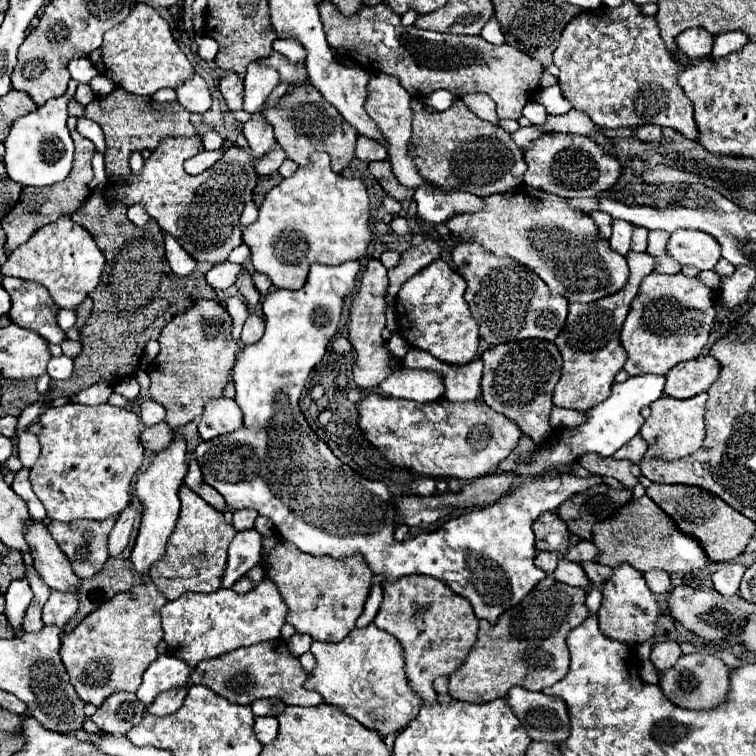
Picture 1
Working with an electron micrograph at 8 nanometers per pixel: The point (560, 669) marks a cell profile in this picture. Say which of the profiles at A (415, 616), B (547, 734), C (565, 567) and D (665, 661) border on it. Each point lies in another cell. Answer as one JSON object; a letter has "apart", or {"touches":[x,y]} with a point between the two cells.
{"A":{"touches":[470,649]},"B":{"touches":[523,687]},"C":{"touches":[566,583]},"D":"apart"}

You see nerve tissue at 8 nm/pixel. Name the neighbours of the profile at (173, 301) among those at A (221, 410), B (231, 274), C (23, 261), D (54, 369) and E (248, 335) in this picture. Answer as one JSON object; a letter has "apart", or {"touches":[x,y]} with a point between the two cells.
{"A":"apart","B":{"touches":[206,279]},"C":{"touches":[97,247]},"D":{"touches":[70,377]},"E":"apart"}

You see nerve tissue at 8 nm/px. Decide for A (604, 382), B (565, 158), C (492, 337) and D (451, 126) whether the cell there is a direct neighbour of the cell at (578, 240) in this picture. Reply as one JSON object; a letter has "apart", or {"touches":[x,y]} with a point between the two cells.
{"A":{"touches":[607,295]},"B":{"touches":[545,191]},"C":{"touches":[519,263]},"D":{"touches":[502,191]}}

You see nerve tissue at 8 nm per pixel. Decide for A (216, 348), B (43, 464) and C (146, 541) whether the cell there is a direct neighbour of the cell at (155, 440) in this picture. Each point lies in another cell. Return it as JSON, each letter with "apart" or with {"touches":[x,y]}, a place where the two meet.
{"A":{"touches":[169,425]},"B":{"touches":[139,439]},"C":{"touches":[166,447]}}

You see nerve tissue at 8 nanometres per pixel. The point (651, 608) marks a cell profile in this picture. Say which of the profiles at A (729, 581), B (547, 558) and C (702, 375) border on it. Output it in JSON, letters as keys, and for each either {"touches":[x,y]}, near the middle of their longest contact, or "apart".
{"A":"apart","B":"apart","C":"apart"}

